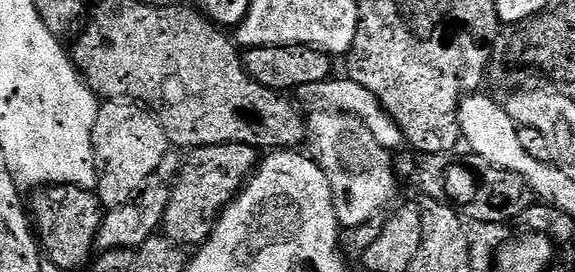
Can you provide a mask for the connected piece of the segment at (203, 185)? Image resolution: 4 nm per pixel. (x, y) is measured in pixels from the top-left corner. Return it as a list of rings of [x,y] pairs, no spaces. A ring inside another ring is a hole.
[[[243,143],[196,147],[181,160],[177,179],[170,188],[170,200],[162,218],[161,230],[172,243],[201,245],[206,242],[222,210],[234,200],[254,174],[260,151]]]

